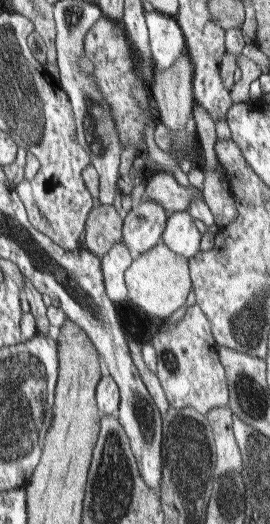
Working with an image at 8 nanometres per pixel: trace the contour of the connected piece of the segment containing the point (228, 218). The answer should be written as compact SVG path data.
M206 164L200 167L204 173L202 184L203 200L214 215L214 224L218 227L231 225L238 217L237 201L229 190L222 187L218 172L206 171Z

